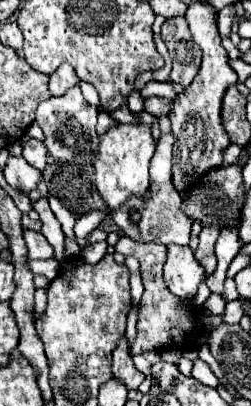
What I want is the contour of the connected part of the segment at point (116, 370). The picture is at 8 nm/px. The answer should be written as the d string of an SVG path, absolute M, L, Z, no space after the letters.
M122 338L122 342L118 344L118 348L114 350L114 362L112 362L112 374L118 382L122 382L128 390L138 390L138 386L144 382L144 374L138 372L134 368L132 362L132 354L128 350L126 340Z

